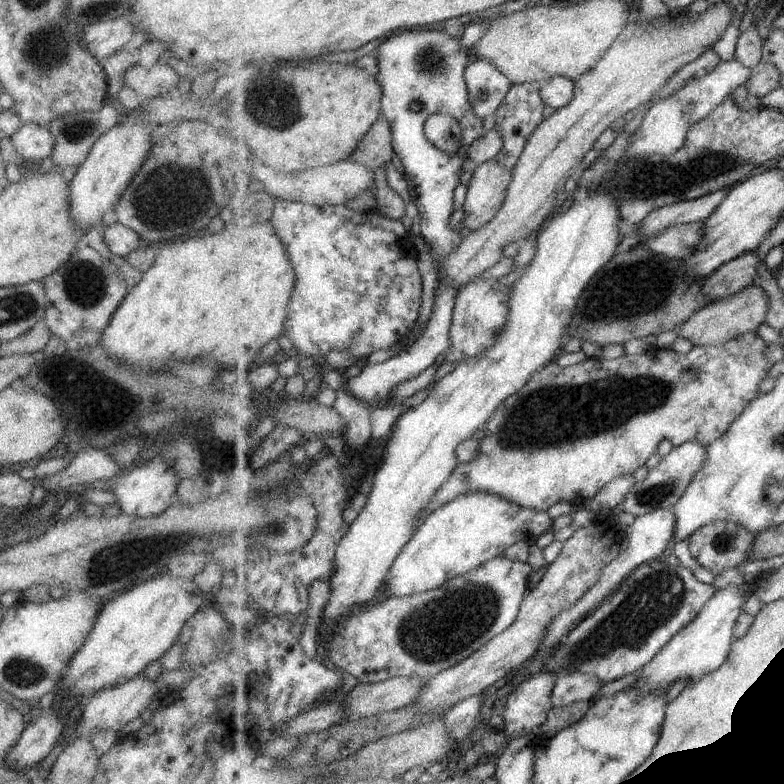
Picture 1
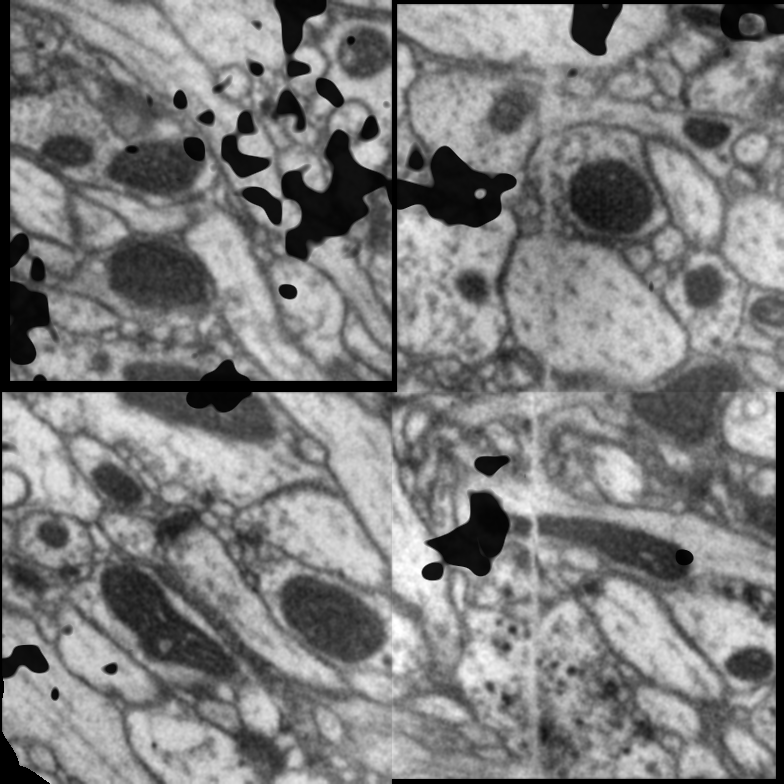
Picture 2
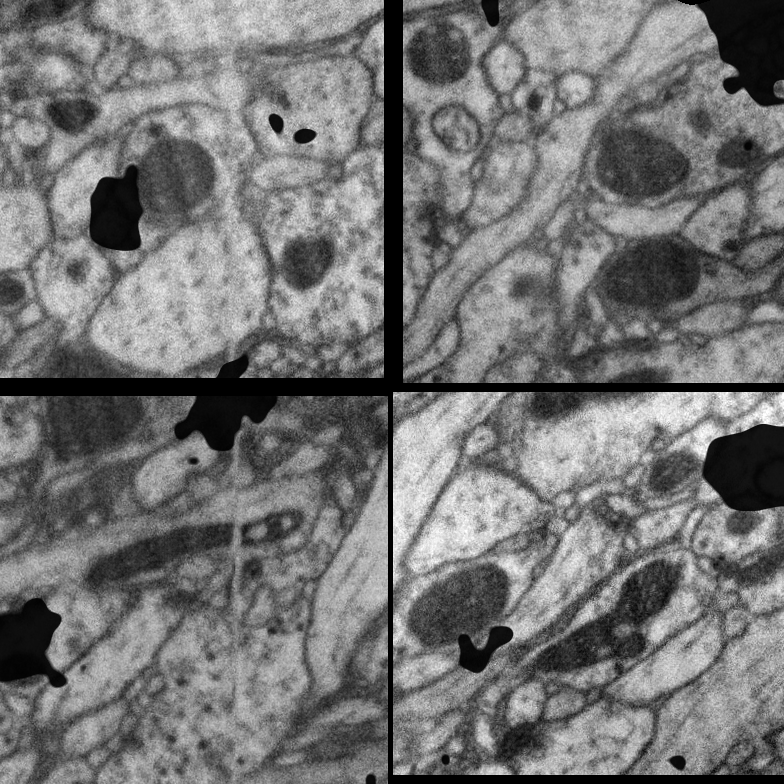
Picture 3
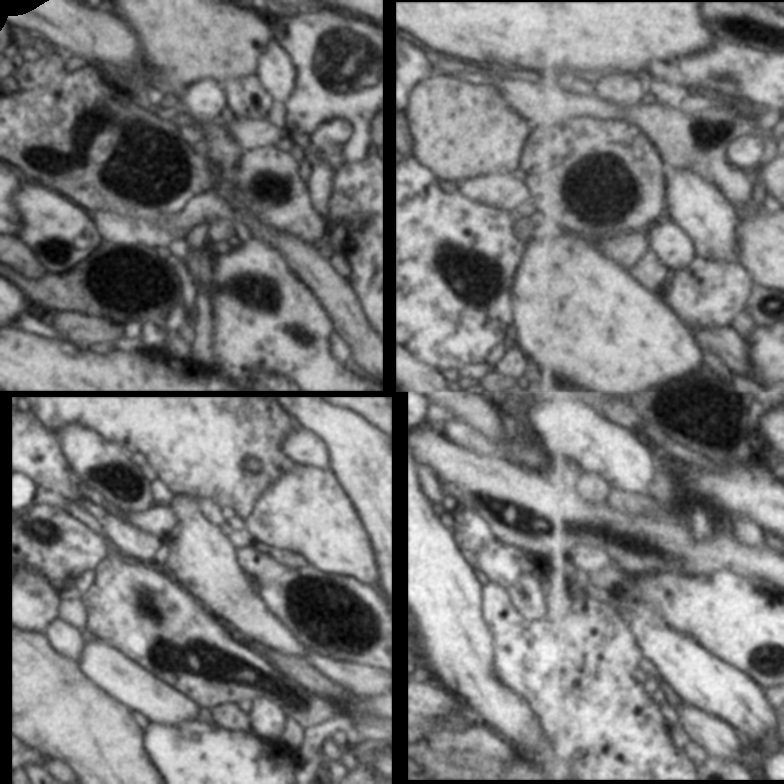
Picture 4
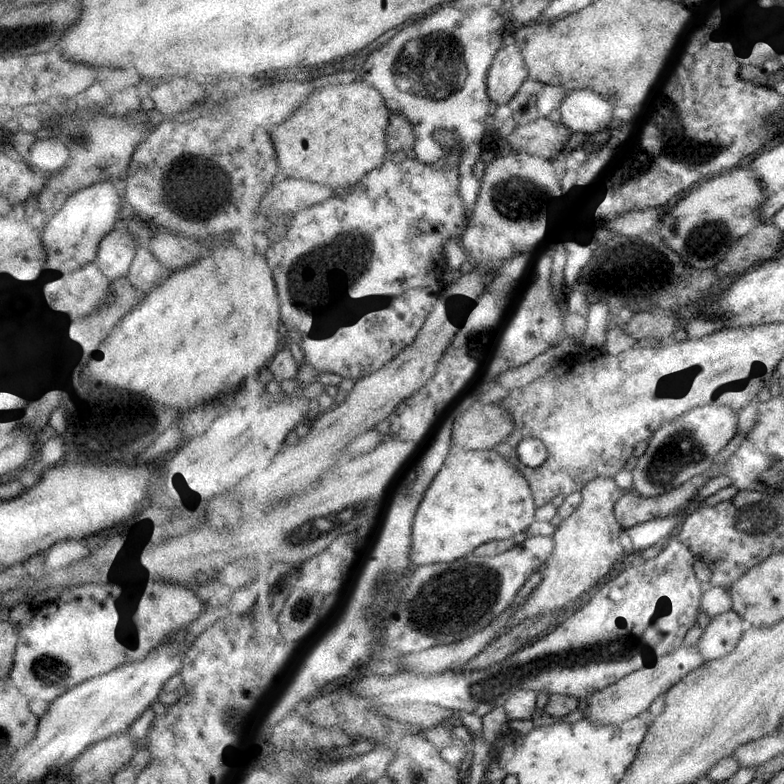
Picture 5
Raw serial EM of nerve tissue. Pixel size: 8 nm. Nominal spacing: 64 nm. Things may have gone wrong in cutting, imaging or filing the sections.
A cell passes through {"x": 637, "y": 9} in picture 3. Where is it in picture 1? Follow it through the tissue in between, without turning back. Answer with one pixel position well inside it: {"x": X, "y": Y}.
{"x": 534, "y": 45}

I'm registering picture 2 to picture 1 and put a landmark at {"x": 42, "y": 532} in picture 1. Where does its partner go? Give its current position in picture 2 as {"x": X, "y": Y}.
{"x": 732, "y": 527}

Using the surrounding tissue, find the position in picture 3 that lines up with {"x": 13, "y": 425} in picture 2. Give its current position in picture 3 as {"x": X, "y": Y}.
{"x": 772, "y": 417}

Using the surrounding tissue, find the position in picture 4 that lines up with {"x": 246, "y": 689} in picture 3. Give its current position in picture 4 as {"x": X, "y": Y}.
{"x": 547, "y": 681}

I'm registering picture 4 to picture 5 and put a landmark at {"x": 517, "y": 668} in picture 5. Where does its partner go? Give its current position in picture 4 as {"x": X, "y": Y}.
{"x": 270, "y": 677}

